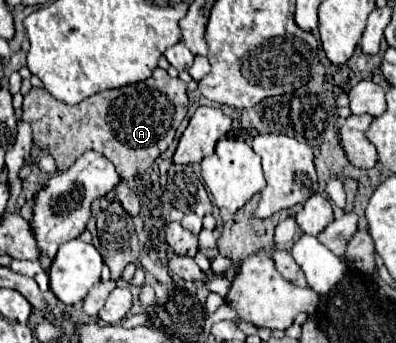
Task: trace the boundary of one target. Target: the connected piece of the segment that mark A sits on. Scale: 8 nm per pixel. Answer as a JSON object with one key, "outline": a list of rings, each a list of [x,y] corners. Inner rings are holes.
{"outline":[[[161,68],[149,80],[93,94],[75,106],[53,98],[47,90],[33,88],[23,100],[21,118],[31,124],[33,142],[55,158],[59,170],[69,168],[85,150],[95,150],[115,164],[123,180],[133,180],[151,168],[173,142],[181,120],[187,116],[185,88],[183,80],[171,78]]]}

